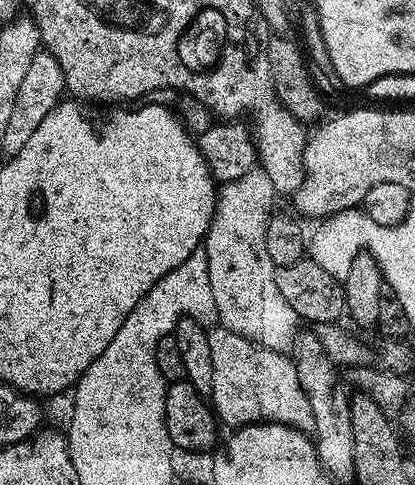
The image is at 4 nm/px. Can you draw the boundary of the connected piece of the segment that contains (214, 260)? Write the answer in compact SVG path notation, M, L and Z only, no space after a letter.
M254 170L243 174L243 178L235 178L235 182L227 182L220 185L217 193L217 205L215 214L211 218L209 235L203 241L203 251L207 254L207 270L211 274L211 290L215 293L216 319L220 327L231 330L251 342L263 345L276 352L288 353L289 347L294 347L299 336L299 317L291 306L279 294L279 286L275 286L275 274L277 269L267 255L267 222L274 215L273 199L275 193L271 186L271 178L260 170Z

